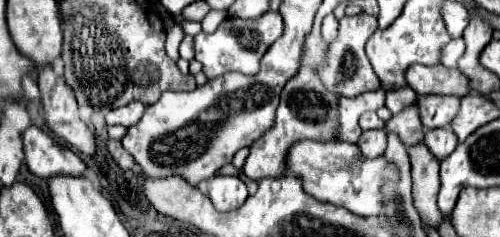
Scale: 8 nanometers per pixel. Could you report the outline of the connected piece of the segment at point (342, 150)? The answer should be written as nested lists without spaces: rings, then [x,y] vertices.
[[[300,141],[288,149],[288,173],[302,179],[302,187],[306,193],[316,197],[324,203],[340,205],[356,215],[362,217],[378,217],[382,209],[382,197],[380,197],[380,181],[384,179],[396,179],[398,171],[392,163],[388,163],[384,157],[368,159],[360,157],[360,149],[352,143],[340,143],[340,141]]]

